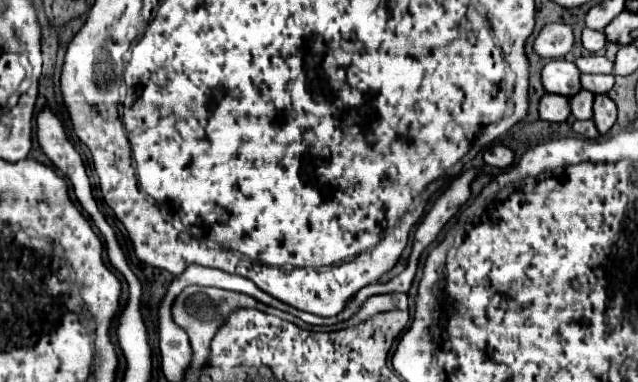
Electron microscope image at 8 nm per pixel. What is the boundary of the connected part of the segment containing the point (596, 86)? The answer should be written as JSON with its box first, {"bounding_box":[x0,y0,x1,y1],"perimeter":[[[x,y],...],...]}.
{"bounding_box":[581,75,613,93],"perimeter":[[[581,75],[583,89],[591,93],[607,93],[613,87],[613,75]]]}

